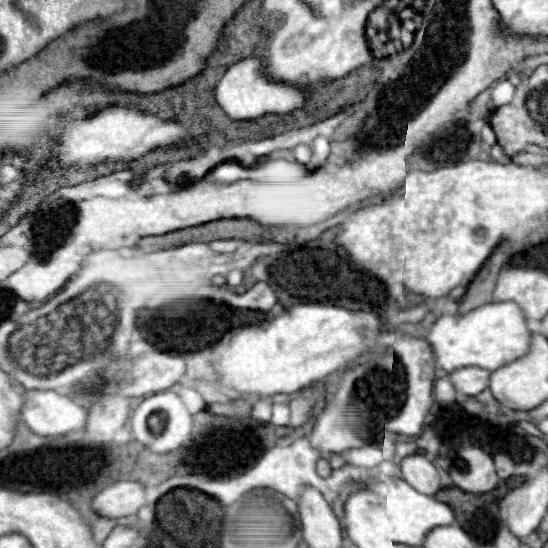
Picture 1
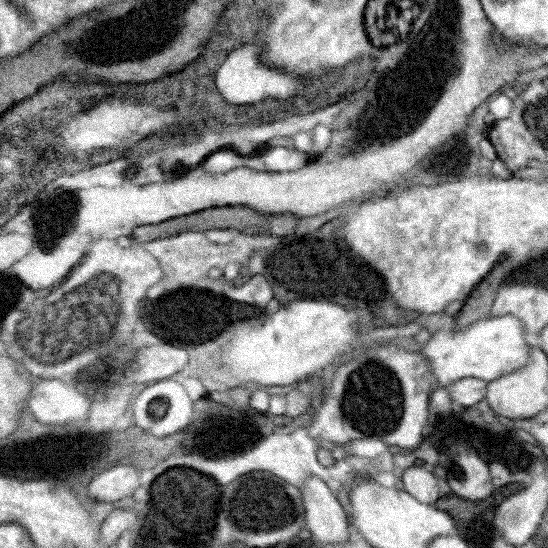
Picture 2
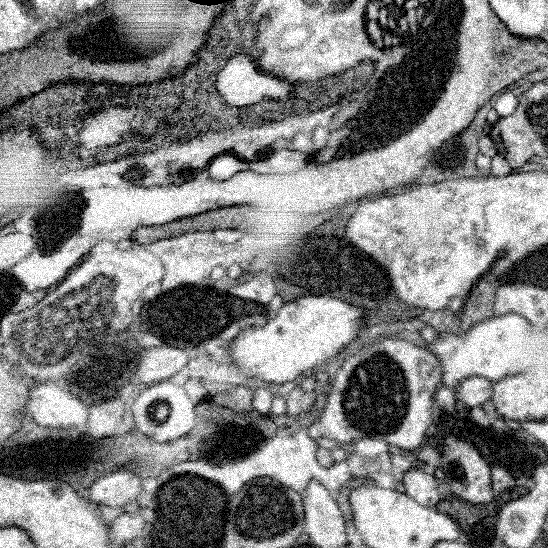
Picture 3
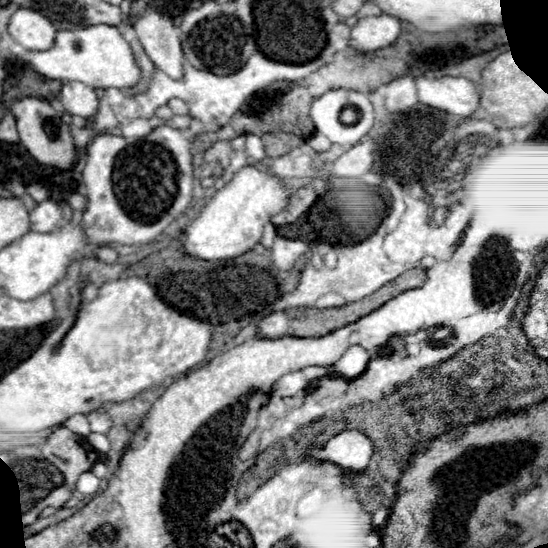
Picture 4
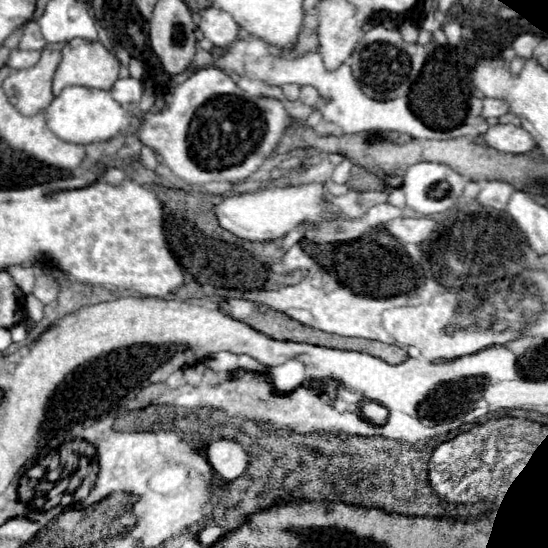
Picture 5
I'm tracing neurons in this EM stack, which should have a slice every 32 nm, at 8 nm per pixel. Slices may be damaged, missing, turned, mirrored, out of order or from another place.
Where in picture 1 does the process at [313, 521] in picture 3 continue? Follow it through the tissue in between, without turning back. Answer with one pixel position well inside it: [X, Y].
[322, 533]

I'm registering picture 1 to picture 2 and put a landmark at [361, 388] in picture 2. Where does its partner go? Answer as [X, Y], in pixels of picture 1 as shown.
[365, 394]

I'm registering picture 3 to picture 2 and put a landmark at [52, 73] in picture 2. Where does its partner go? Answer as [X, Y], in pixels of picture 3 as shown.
[58, 69]

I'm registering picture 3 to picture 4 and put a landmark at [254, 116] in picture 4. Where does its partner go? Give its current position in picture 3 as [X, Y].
[252, 431]

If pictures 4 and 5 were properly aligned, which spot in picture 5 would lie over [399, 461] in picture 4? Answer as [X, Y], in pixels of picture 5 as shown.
[261, 498]

